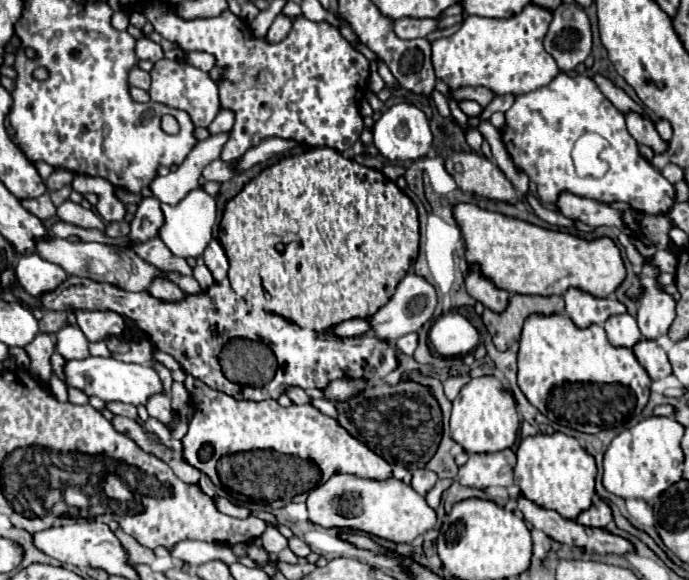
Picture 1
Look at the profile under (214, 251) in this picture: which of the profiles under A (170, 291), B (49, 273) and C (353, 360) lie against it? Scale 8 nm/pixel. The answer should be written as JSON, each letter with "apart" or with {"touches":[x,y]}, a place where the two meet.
{"A":"apart","B":"apart","C":{"touches":[227,261]}}

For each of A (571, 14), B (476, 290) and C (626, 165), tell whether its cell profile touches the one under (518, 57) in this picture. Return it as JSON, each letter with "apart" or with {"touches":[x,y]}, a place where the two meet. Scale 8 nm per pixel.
{"A":{"touches":[545,49]},"B":"apart","C":{"touches":[539,88]}}

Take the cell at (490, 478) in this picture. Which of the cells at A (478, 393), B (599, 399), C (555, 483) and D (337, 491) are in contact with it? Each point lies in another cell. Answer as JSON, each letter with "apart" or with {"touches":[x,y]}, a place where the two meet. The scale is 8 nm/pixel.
{"A":{"touches":[490,452]},"B":"apart","C":{"touches":[513,467]},"D":"apart"}

